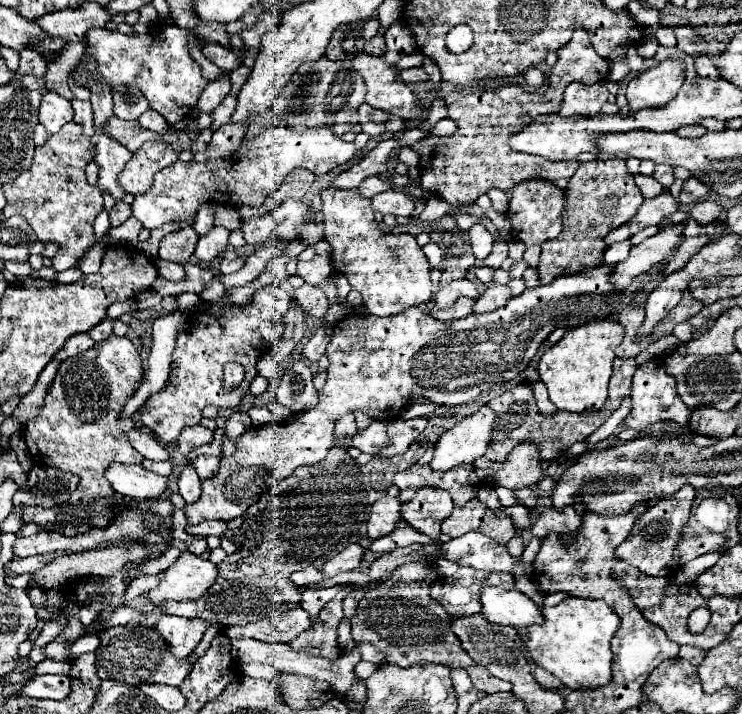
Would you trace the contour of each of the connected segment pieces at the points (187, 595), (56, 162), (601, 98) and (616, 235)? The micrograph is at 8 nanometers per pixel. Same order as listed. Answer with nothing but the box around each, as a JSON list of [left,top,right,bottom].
[[143,551,217,605],[1,123,103,271],[561,81,609,117],[605,189,677,245]]

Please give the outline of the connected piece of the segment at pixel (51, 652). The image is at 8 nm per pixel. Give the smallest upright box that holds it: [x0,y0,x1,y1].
[47,643,71,661]

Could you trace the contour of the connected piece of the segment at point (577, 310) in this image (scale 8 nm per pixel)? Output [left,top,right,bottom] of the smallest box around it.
[185,265,623,525]

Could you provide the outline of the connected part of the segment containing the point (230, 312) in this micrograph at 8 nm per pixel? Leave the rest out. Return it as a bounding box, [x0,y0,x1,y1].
[141,285,289,443]

